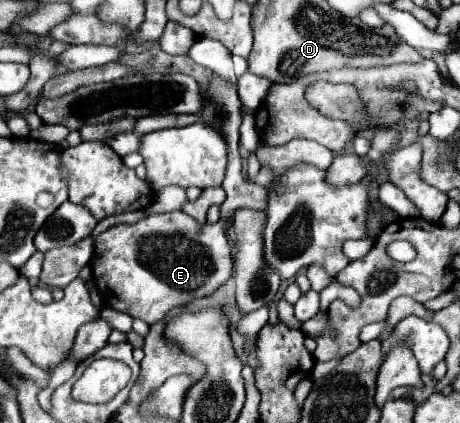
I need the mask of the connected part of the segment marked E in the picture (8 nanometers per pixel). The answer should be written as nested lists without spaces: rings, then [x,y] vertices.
[[[213,76],[207,86],[201,120],[221,130],[229,142],[229,166],[223,182],[223,188],[229,190],[229,202],[223,202],[221,220],[217,224],[199,224],[185,212],[149,214],[135,224],[107,228],[95,238],[95,254],[91,258],[93,280],[103,296],[103,302],[111,308],[153,324],[159,322],[171,308],[187,304],[193,298],[209,296],[231,278],[233,256],[225,234],[229,216],[239,206],[257,206],[257,210],[265,210],[269,198],[267,190],[261,190],[241,178],[241,158],[237,152],[241,126],[239,108],[241,102],[237,90],[219,76]]]

